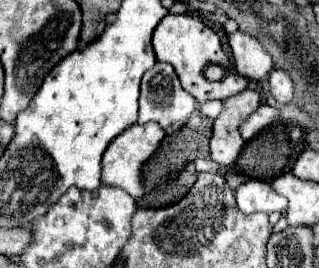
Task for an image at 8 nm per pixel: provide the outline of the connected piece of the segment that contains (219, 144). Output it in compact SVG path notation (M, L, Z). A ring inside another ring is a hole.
M251 88L223 102L223 110L213 122L213 136L211 136L211 160L217 162L221 168L233 164L241 154L245 140L241 138L241 134L237 134L237 126L253 110L257 110L259 104L261 96Z

